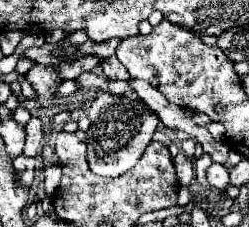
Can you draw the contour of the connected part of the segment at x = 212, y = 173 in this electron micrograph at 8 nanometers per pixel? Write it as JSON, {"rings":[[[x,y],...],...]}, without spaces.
{"rings":[[[212,164],[206,172],[206,178],[208,178],[208,184],[218,188],[218,190],[226,190],[228,184],[230,184],[230,178],[228,178],[228,170],[222,166],[222,164]]]}

